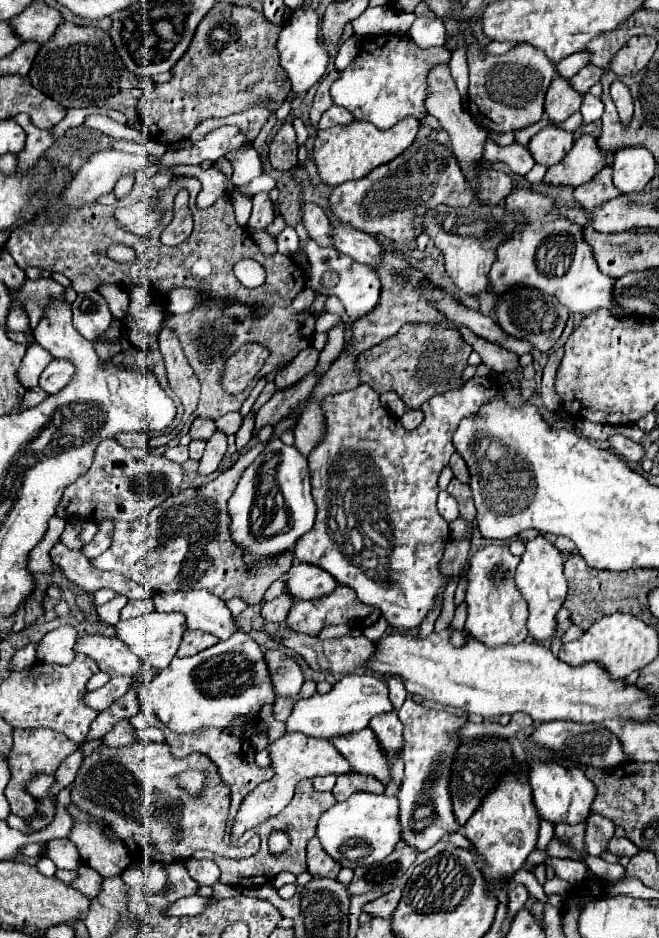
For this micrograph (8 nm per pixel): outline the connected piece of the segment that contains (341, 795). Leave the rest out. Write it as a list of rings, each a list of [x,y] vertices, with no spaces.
[[[349,773],[349,775],[339,775],[337,783],[333,787],[333,795],[337,801],[345,801],[357,791],[367,791],[367,793],[383,793],[385,785],[381,781],[375,781],[375,777],[359,775],[359,773]]]

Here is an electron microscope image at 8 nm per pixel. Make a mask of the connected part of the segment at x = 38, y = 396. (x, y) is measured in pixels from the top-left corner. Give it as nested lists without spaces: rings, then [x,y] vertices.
[[[36,386],[33,389],[29,389],[21,401],[21,411],[25,411],[37,406],[48,396],[49,394],[45,393],[45,391],[43,391],[39,386]]]

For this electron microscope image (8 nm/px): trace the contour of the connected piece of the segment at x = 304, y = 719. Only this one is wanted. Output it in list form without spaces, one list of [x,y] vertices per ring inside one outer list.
[[[347,675],[333,685],[333,689],[325,695],[315,693],[309,699],[299,699],[291,711],[291,717],[285,721],[287,733],[303,733],[311,737],[331,739],[335,735],[347,735],[361,731],[369,725],[369,721],[379,713],[393,711],[389,701],[389,689],[383,679],[375,675]]]

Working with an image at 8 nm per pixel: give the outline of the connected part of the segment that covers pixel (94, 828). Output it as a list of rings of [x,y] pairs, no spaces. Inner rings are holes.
[[[73,821],[69,839],[75,843],[83,863],[101,873],[103,877],[121,875],[131,865],[131,857],[123,841],[109,839],[103,833],[103,825]]]

